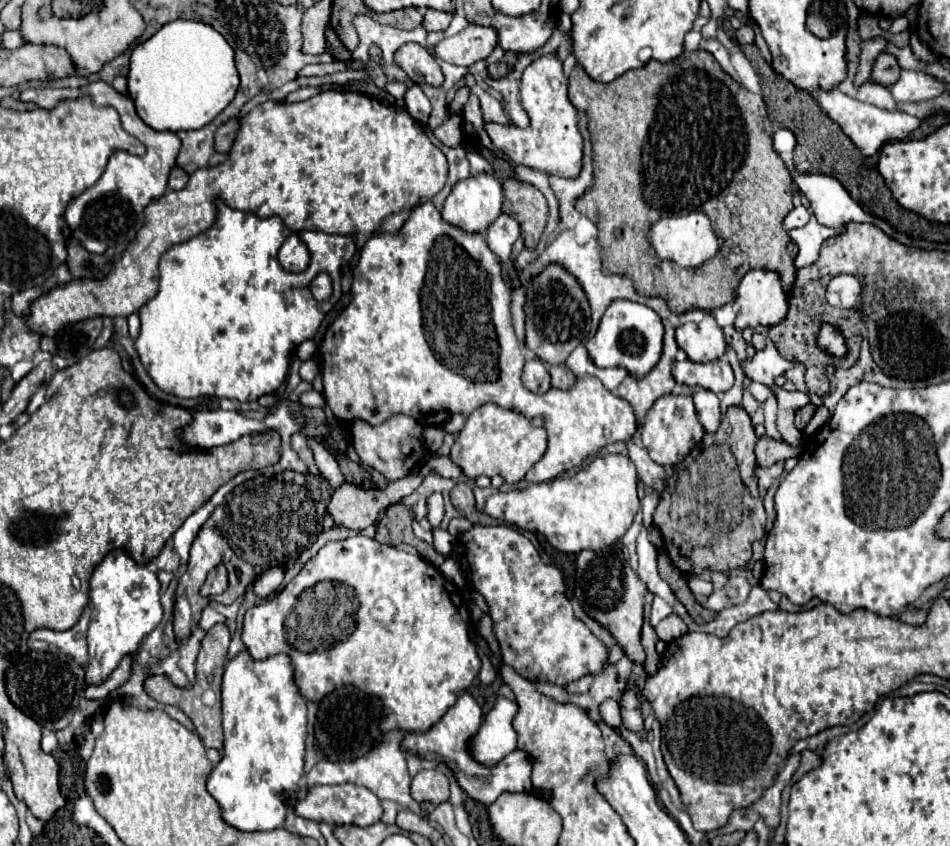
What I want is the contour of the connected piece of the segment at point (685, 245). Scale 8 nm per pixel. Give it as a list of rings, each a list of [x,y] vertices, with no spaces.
[[[690,212],[686,216],[670,216],[670,218],[662,218],[658,220],[652,228],[650,228],[650,244],[654,246],[656,254],[664,260],[674,260],[680,266],[700,266],[706,260],[710,260],[718,250],[720,250],[720,240],[716,238],[716,234],[712,232],[712,224],[708,220],[706,214],[700,212]]]

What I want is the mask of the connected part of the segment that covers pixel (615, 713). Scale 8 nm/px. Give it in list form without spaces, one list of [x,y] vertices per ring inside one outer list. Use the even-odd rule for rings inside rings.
[[[604,700],[600,704],[600,716],[614,730],[622,724],[622,720],[620,720],[620,706],[618,706],[616,700]]]

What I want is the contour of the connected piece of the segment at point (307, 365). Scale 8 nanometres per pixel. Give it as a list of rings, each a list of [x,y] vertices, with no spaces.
[[[306,360],[306,362],[302,362],[302,366],[300,366],[300,378],[302,378],[302,380],[312,382],[314,376],[316,376],[316,372],[318,372],[318,366],[316,366],[314,360]]]

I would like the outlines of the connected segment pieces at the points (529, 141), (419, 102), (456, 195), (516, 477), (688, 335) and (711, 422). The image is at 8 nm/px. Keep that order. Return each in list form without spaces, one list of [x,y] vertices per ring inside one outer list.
[[[550,54],[534,60],[522,74],[520,80],[520,98],[522,108],[530,116],[528,128],[512,128],[500,126],[494,122],[486,122],[486,130],[502,152],[506,152],[516,164],[560,176],[560,178],[576,178],[582,170],[582,148],[584,140],[578,130],[578,110],[568,100],[568,82],[562,72],[562,62]]]
[[[412,84],[406,94],[404,94],[404,102],[406,102],[406,110],[410,112],[410,116],[422,124],[428,122],[430,116],[430,102],[426,98],[426,94],[422,92],[422,88],[418,84]]]
[[[494,174],[470,176],[466,180],[460,180],[452,188],[450,196],[444,202],[442,218],[466,232],[484,232],[488,228],[488,224],[492,224],[492,220],[496,220],[500,216],[502,202],[504,202],[504,188],[502,188],[502,182],[498,182],[494,178]]]
[[[484,404],[466,418],[462,432],[458,434],[450,458],[474,480],[478,476],[492,478],[500,474],[508,484],[516,484],[546,452],[546,428],[532,426],[530,420],[518,412],[500,408],[496,404]]]
[[[704,316],[698,324],[690,322],[680,326],[676,330],[676,342],[690,360],[702,364],[718,360],[726,352],[724,332],[712,316]]]
[[[696,390],[694,392],[694,404],[698,412],[698,420],[704,426],[706,432],[716,432],[720,426],[720,400],[710,390]]]

